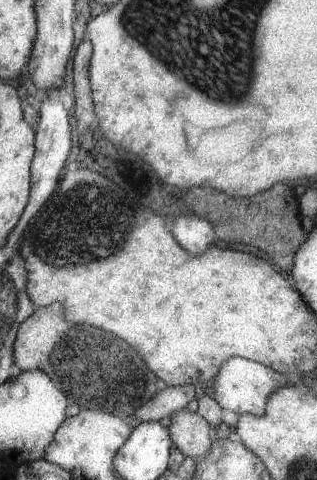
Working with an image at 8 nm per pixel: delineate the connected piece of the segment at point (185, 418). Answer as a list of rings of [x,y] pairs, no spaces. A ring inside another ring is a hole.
[[[187,407],[172,412],[168,417],[171,419],[168,428],[173,438],[173,448],[178,448],[186,458],[191,457],[196,462],[209,454],[215,436],[204,417],[198,412],[190,412]]]

